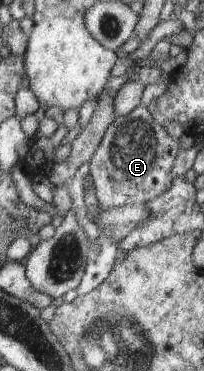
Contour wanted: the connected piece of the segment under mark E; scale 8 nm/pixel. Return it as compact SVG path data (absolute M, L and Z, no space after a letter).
M144 106L116 117L89 161L99 207L122 208L146 203L168 192L173 184L172 166L179 150L178 140L170 136Z

